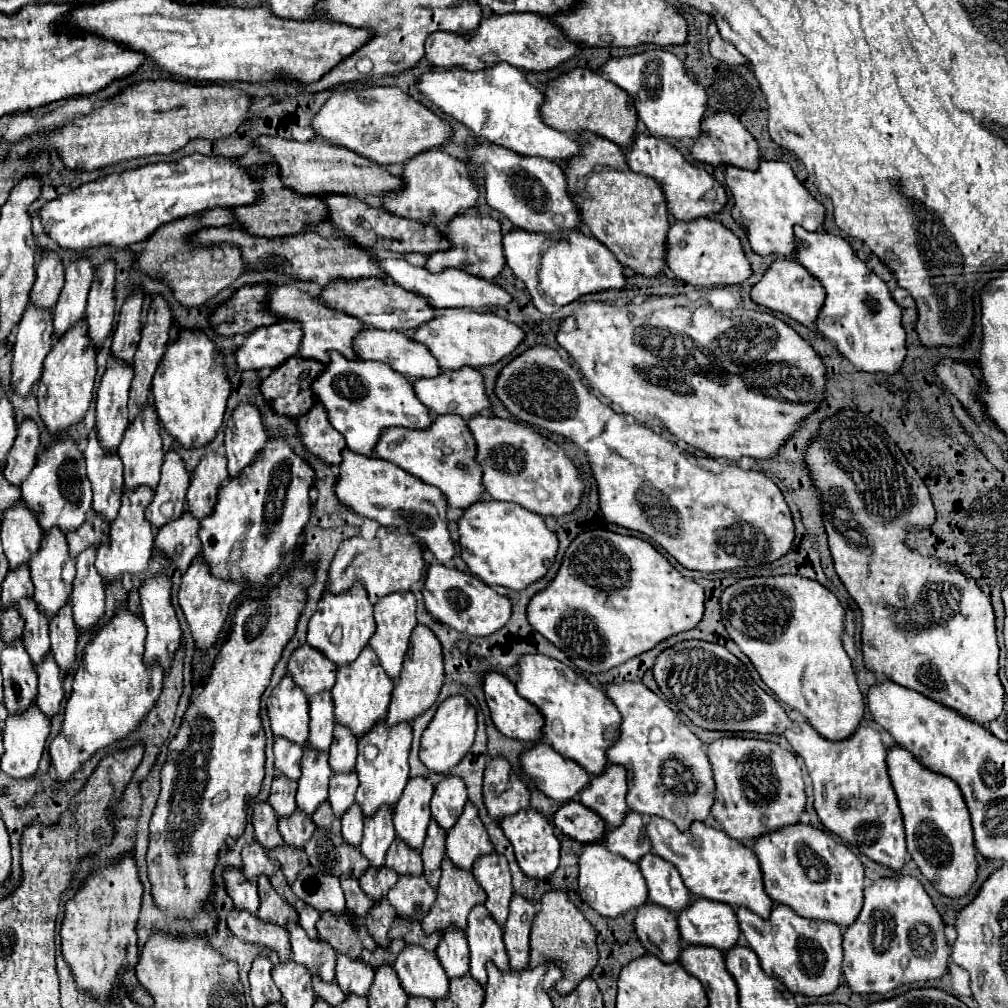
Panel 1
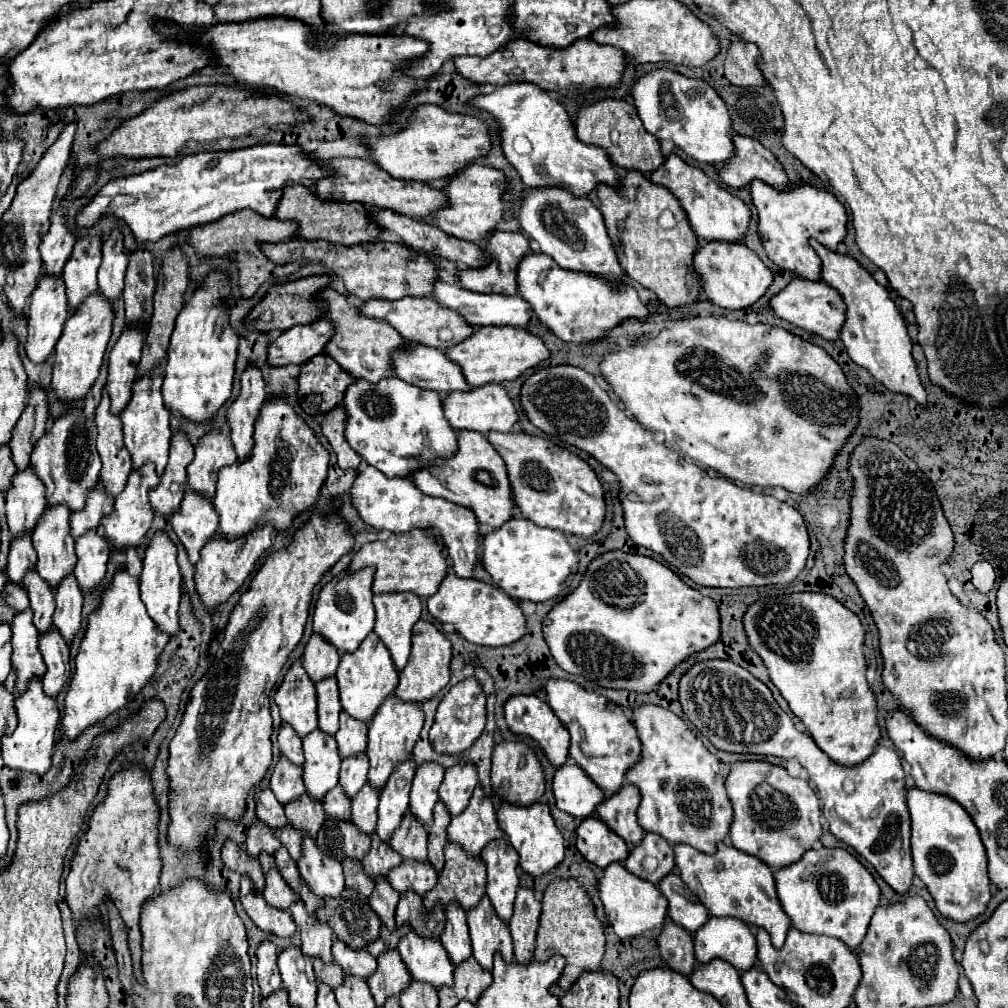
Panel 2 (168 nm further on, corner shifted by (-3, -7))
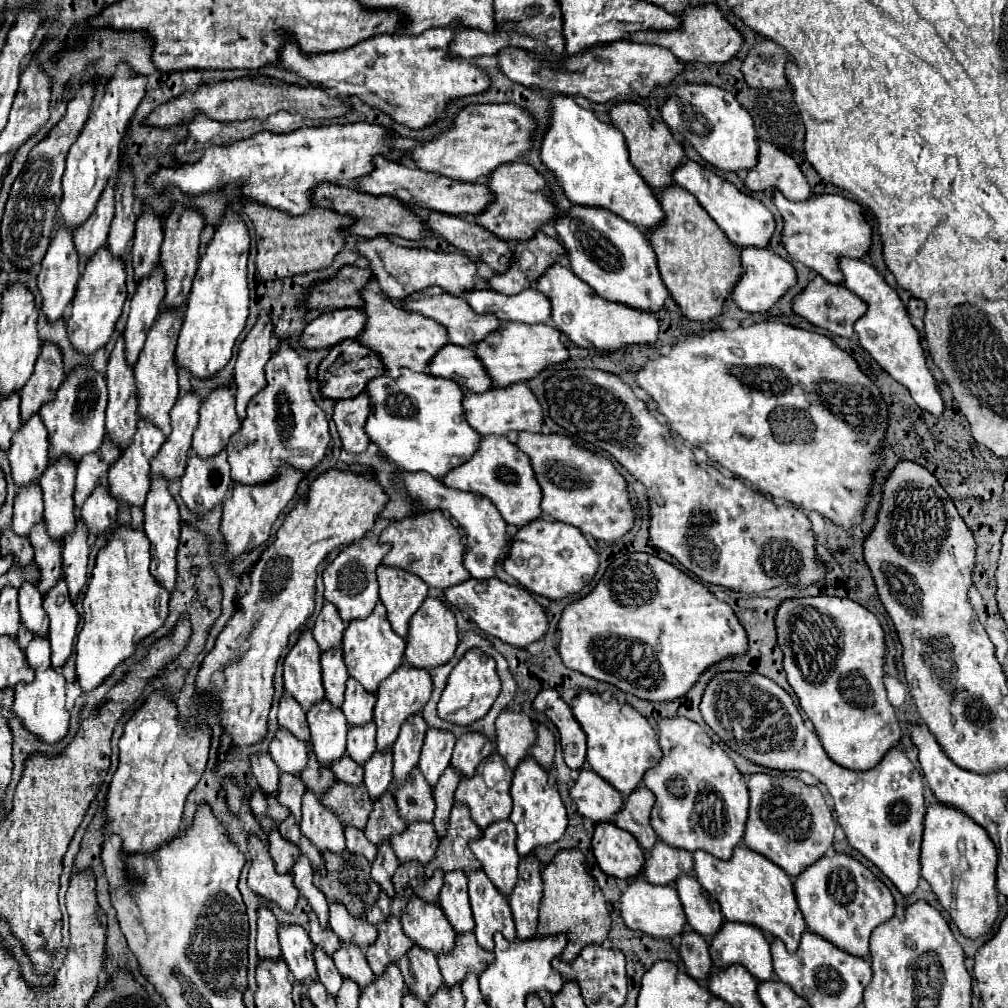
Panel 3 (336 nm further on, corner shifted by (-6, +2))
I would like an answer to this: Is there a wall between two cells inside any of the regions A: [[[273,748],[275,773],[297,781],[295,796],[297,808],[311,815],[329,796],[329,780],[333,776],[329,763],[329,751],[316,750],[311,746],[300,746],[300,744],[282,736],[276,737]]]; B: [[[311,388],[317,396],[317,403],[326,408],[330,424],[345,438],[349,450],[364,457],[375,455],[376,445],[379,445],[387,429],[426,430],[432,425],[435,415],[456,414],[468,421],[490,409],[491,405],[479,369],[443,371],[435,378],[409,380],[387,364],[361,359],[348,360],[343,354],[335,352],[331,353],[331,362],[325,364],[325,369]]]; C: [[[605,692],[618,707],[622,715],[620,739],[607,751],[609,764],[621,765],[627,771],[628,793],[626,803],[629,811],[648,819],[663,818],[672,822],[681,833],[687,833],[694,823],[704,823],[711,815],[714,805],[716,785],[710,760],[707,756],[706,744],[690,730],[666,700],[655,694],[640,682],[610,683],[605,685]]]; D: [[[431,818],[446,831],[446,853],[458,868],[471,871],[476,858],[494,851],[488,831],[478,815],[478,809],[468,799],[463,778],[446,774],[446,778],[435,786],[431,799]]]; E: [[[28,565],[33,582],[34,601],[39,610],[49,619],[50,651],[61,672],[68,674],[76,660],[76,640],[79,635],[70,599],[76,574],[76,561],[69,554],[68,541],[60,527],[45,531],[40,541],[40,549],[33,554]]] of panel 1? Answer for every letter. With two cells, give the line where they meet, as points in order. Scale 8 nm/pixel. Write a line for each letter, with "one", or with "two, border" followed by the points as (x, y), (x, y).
A: two, border (304, 746), (300, 758), (300, 775), (297, 781)
B: two, border (413, 380), (412, 387), (415, 395), (434, 415)
C: one
D: two, border (468, 799), (455, 822), (446, 831)
E: two, border (69, 598), (59, 609), (49, 619)

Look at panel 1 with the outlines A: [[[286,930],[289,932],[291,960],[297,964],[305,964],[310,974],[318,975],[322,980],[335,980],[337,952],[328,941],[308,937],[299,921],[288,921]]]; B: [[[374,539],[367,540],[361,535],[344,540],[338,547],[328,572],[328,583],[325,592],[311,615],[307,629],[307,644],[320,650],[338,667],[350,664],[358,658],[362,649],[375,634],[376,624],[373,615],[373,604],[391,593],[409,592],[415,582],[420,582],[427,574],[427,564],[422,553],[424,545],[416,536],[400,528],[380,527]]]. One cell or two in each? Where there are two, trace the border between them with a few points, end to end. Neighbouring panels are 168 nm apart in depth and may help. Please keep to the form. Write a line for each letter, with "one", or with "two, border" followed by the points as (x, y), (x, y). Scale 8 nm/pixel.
A: one
B: two, border (325, 591), (342, 591), (358, 580), (373, 603)

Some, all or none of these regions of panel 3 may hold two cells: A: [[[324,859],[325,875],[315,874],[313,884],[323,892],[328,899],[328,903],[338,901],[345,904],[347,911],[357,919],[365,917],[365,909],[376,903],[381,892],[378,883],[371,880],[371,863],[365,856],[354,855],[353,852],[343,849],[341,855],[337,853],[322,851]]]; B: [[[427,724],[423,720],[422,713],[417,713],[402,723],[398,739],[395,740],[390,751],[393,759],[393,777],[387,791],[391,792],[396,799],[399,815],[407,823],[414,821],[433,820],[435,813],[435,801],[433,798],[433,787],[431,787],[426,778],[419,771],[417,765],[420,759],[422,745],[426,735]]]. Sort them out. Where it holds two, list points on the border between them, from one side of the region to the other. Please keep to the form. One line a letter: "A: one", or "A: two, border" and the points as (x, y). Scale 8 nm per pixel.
A: one
B: two, border (416, 767), (405, 780), (393, 793)

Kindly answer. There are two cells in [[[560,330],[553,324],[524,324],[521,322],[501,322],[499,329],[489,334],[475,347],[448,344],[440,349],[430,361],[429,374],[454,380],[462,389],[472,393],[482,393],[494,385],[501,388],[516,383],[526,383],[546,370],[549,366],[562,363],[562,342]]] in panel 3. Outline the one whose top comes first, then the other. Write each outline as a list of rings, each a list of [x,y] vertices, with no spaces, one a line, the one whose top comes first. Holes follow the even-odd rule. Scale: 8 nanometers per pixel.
[[[501,322],[499,329],[475,344],[475,355],[486,367],[493,384],[501,388],[516,383],[526,383],[549,366],[562,363],[562,342],[560,330],[553,324],[524,324]]]
[[[448,344],[440,349],[430,361],[429,374],[454,380],[462,389],[472,393],[487,392],[494,386],[486,367],[475,355],[475,347]]]

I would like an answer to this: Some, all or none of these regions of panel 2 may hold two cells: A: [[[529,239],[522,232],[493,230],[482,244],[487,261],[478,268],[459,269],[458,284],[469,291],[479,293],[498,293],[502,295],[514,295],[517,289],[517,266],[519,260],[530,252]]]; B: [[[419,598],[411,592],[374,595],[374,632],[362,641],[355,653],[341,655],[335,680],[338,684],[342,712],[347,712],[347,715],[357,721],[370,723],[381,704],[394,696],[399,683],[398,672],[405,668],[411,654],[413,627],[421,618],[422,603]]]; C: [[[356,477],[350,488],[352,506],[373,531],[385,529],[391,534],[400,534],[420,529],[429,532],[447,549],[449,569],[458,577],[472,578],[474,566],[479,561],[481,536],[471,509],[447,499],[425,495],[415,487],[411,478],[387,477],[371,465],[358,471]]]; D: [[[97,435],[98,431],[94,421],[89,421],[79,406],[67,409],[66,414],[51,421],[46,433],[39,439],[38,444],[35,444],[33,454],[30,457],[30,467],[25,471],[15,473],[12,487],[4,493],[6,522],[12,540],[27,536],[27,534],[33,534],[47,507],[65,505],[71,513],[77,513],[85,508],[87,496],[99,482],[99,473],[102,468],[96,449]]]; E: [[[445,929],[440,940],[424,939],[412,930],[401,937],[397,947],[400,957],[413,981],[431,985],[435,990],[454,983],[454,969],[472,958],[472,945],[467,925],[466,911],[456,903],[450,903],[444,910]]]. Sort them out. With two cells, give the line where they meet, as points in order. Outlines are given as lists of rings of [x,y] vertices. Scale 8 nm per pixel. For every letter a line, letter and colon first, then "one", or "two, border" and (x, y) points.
A: one
B: two, border (373, 632), (384, 644), (397, 672)
C: one
D: two, border (30, 465), (30, 469), (43, 486), (44, 499), (48, 506)
E: two, border (440, 940), (447, 957), (455, 967)

